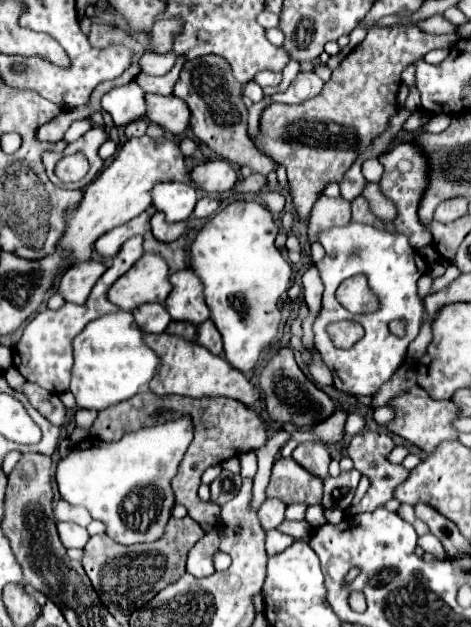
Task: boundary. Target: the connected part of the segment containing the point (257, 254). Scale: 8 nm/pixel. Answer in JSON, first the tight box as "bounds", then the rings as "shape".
{"bounds":[190,200,292,372],"shape":[[[234,200],[206,222],[190,248],[190,268],[200,276],[204,284],[210,318],[216,322],[216,328],[220,330],[224,340],[224,356],[240,372],[250,372],[256,366],[262,350],[274,342],[282,320],[278,304],[284,292],[290,288],[292,264],[274,246],[276,234],[278,226],[272,214],[260,202]]]}

